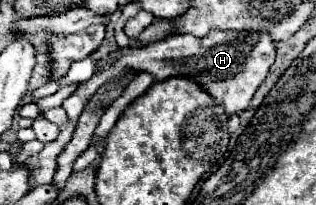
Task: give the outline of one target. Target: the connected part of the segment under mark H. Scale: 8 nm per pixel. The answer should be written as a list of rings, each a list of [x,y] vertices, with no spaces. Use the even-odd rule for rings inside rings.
[[[220,29],[210,31],[202,39],[194,37],[194,35],[174,35],[164,41],[150,43],[144,49],[122,49],[122,57],[112,65],[108,65],[106,59],[102,59],[100,63],[104,65],[104,69],[100,73],[92,75],[92,79],[88,79],[86,83],[82,83],[78,87],[78,91],[62,103],[62,107],[68,113],[68,123],[60,127],[58,138],[47,143],[42,151],[26,160],[25,164],[27,163],[27,166],[32,169],[30,186],[36,187],[53,181],[57,169],[57,157],[68,145],[68,141],[72,139],[78,117],[82,115],[88,97],[92,97],[98,87],[102,87],[106,81],[120,75],[124,69],[130,67],[136,71],[140,71],[140,69],[148,71],[158,81],[168,79],[170,75],[188,77],[188,79],[200,83],[204,89],[208,89],[208,93],[214,95],[214,99],[220,105],[224,105],[228,115],[234,115],[234,113],[248,109],[256,89],[266,79],[268,69],[272,67],[274,61],[276,61],[276,45],[274,45],[272,37],[268,37],[268,33],[244,33],[244,31],[220,31]]]

